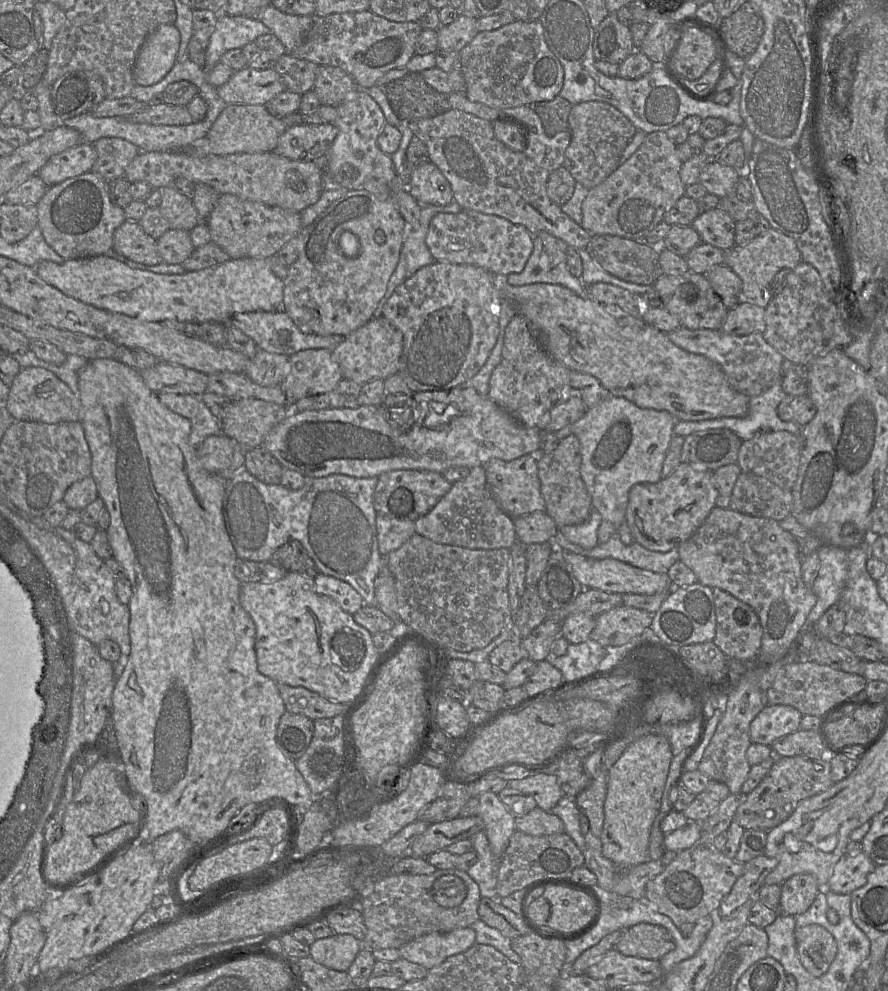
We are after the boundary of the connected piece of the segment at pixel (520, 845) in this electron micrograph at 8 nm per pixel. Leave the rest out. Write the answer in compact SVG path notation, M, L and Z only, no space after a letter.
M515 831L507 849L500 859L496 893L497 899L548 881L568 880L573 871L584 865L584 856L575 842L566 833L550 836L532 836Z

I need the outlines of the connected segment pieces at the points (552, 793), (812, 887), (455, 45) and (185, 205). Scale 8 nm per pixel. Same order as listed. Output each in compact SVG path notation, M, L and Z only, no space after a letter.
M537 773L523 779L507 781L508 786L521 794L534 798L537 806L551 812L552 808L563 798L563 792L554 775Z
M796 874L780 885L778 914L797 916L806 912L819 892L812 874Z
M460 13L458 18L448 25L440 25L437 30L438 49L460 52L479 32L478 19Z
M173 185L162 187L159 191L161 194L159 209L168 221L170 229L190 232L201 222L193 201L180 193Z

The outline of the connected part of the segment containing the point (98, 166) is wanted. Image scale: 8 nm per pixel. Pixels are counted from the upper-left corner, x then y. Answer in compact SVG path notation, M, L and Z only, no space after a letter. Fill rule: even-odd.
M104 137L93 144L97 159L91 171L105 181L124 176L126 167L139 155L139 148L127 140Z

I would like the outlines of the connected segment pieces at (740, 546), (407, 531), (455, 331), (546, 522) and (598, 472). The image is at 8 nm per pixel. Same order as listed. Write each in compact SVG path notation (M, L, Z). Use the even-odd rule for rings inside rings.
M714 507L703 524L698 530L685 542L683 542L677 548L680 556L680 560L693 570L697 576L699 583L709 586L711 588L717 587L723 589L742 602L750 605L758 614L763 635L762 645L758 654L757 663L761 666L768 666L777 662L784 662L791 658L792 652L799 640L800 635L806 629L807 618L817 602L817 595L813 589L808 587L803 580L802 576L802 557L801 557L801 541L795 538L790 532L784 530L779 522L772 518L755 517L739 511L732 510L730 508Z
M377 514L377 540L381 555L388 555L408 541L415 533L414 521L402 521Z
M443 261L420 268L400 284L387 300L382 316L403 336L398 373L414 392L450 390L465 384L485 365L499 335L502 298L495 287L494 274L478 266Z
M532 512L513 519L517 541L524 544L553 542L559 527L545 512Z
M611 395L606 401L588 409L575 423L557 431L558 438L571 434L578 438L582 458L580 473L591 497L593 511L616 528L625 522L630 489L640 483L656 483L662 479L663 462L677 421L680 420L667 411L641 408L623 397Z

